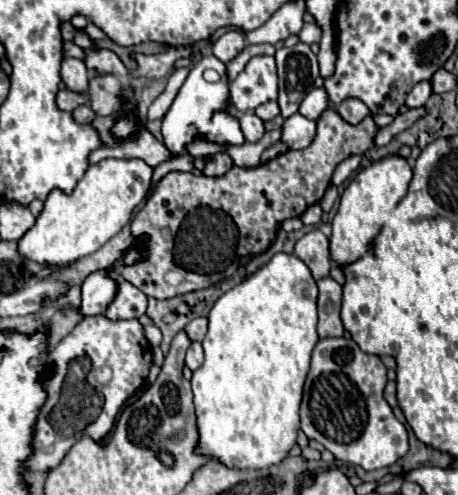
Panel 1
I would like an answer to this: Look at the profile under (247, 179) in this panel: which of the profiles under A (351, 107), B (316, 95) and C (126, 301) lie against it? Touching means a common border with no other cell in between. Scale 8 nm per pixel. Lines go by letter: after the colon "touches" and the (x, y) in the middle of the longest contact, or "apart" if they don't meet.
A: touches (346, 120)
B: touches (323, 111)
C: touches (135, 286)

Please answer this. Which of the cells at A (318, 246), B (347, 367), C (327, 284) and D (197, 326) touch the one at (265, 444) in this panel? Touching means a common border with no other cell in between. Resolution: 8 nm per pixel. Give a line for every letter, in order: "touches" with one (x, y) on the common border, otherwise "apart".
A: touches (306, 265)
B: touches (303, 384)
C: touches (317, 310)
D: touches (206, 330)

